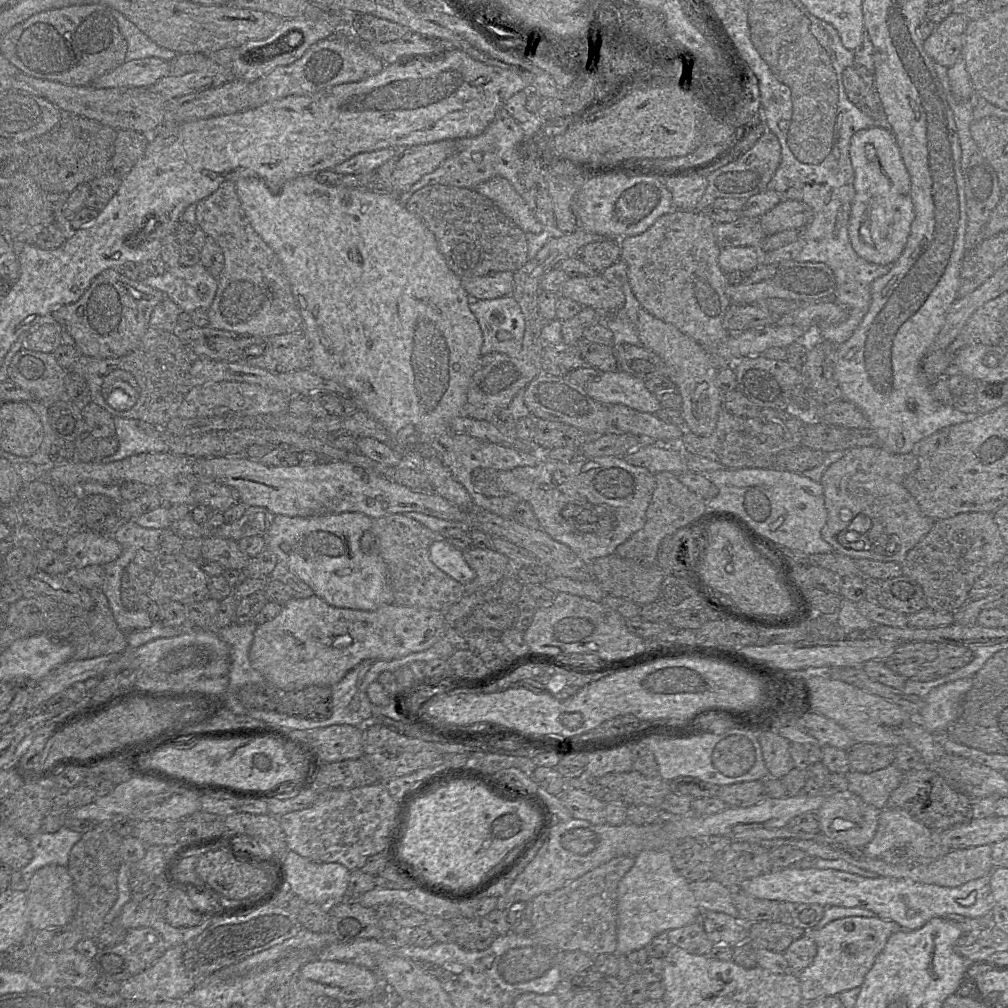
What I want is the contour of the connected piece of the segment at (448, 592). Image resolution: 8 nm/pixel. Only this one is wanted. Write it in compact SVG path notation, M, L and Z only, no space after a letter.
M404 514L375 519L370 529L389 574L394 603L446 611L465 594L466 587L440 570L430 559L429 548L439 535Z

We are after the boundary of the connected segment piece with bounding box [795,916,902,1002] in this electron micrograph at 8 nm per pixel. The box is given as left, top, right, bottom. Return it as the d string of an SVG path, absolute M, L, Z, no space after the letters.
M849 916L831 921L821 929L805 930L817 946L813 962L797 974L804 1002L860 987L875 958L884 948L887 939L902 927L892 921L875 917Z

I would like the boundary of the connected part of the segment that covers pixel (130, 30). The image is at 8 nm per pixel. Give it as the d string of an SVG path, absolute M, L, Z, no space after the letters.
M110 8L118 23L121 34L127 41L126 61L156 57L166 61L173 60L177 52L161 47L120 11Z

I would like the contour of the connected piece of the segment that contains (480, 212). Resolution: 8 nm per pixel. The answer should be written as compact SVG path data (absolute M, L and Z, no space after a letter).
M443 184L427 185L416 191L406 204L406 209L417 215L434 234L439 252L448 267L459 277L484 276L490 272L520 269L528 259L528 243L524 231L487 197L475 189Z

